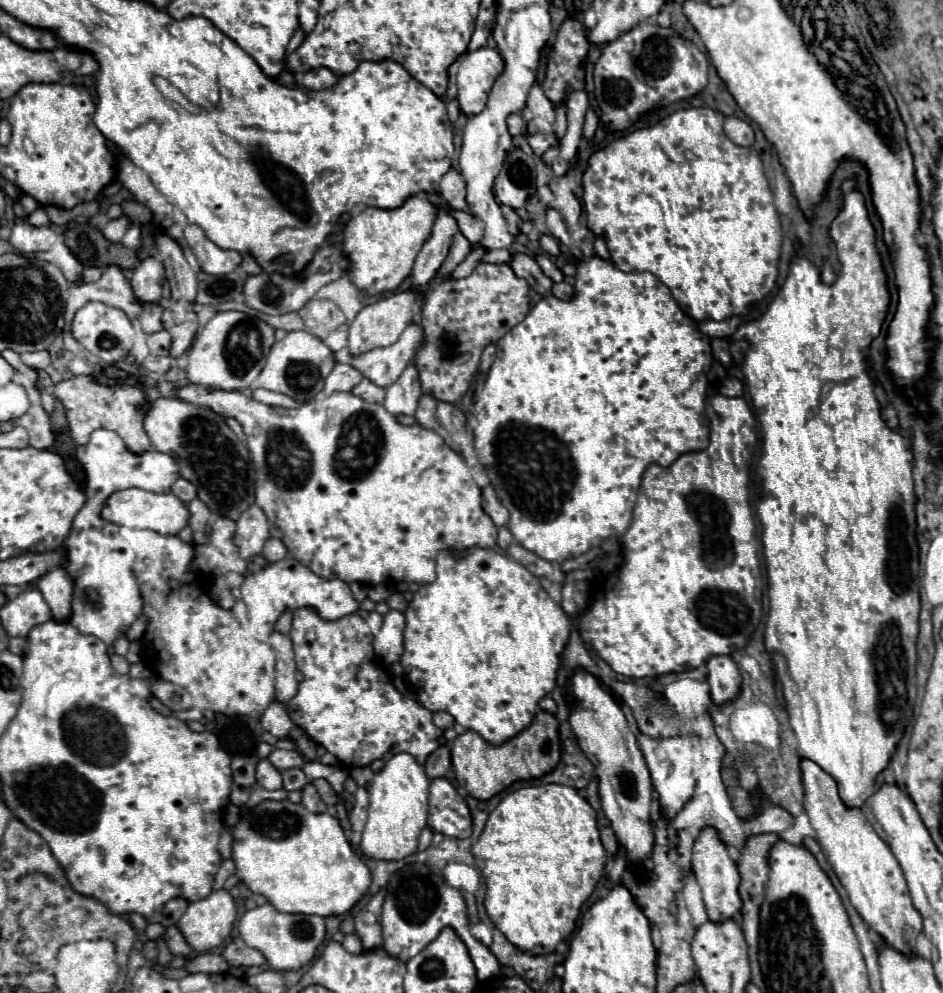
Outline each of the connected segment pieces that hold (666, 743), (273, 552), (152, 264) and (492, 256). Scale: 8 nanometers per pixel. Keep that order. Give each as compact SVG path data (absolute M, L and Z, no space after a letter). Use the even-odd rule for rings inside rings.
M637 732L637 740L639 740L639 748L645 756L647 768L651 772L653 784L659 792L659 804L663 808L663 814L667 818L673 818L685 806L685 802L693 796L695 782L697 782L697 770L701 770L701 764L703 764L703 756L701 756L697 738L695 736L651 738L651 736Z
M269 538L265 542L265 548L263 548L261 556L265 556L269 562L279 562L279 560L283 560L287 556L287 548L285 548L285 544L281 540Z
M145 258L135 270L131 278L131 286L139 300L143 302L161 302L161 286L165 280L163 264L155 258Z
M487 250L485 254L483 254L483 258L481 258L481 262L489 262L489 264L505 264L505 262L509 262L509 258L511 258L511 252L509 250Z

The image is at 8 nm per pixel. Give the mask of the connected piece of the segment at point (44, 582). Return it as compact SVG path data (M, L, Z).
M63 568L49 570L39 578L37 588L41 590L45 602L49 604L53 618L65 622L71 618L71 598L73 598L73 582L71 576Z

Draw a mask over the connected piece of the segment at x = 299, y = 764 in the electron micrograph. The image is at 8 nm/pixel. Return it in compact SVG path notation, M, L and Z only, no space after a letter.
M273 750L267 758L279 772L281 770L289 770L289 768L303 768L305 760L299 752L295 750Z

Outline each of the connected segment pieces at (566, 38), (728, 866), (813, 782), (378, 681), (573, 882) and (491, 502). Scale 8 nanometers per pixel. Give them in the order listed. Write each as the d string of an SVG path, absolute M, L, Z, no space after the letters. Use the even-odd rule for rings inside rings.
M565 18L565 22L559 26L557 30L557 40L555 44L551 46L551 52L547 56L547 68L545 68L545 80L541 84L545 96L553 102L555 108L559 108L567 96L573 92L573 90L583 90L585 88L585 60L587 60L587 54L589 54L589 40L585 36L585 30L583 30L583 24L579 18Z
M711 826L701 828L695 844L693 844L693 858L691 858L691 868L697 876L697 882L703 892L703 902L707 908L707 914L713 922L723 922L731 916L735 916L741 908L741 898L739 898L739 872L735 862L727 854L727 846L719 838L719 832Z
M807 758L801 760L799 768L805 792L805 814L817 832L817 840L829 864L847 890L851 904L881 938L885 932L889 932L889 944L897 946L901 940L905 940L907 946L915 946L915 938L923 928L923 920L911 904L901 866L891 854L889 846L873 830L861 808L849 808L843 804L833 776L829 776L821 766Z
M297 608L293 612L293 628L289 632L295 648L295 664L297 670L303 674L299 682L299 690L291 702L287 702L287 712L291 720L307 734L309 740L321 744L327 752L331 752L341 764L345 766L369 766L373 760L383 758L385 752L407 752L415 756L419 764L425 764L427 756L439 746L439 738L443 730L439 730L433 720L431 712L417 704L415 700L403 696L391 682L383 682L383 668L375 660L373 646L371 646L371 630L367 622L357 616L349 614L347 618L339 620L323 620L313 608ZM351 628L355 628L357 638L351 640Z
M561 784L525 786L509 792L489 814L487 828L473 844L471 854L487 886L485 910L489 918L513 946L531 954L555 952L561 940L570 938L581 904L591 896L607 860L599 840L595 810L575 788Z
M485 486L483 488L483 510L491 516L491 520L495 522L495 526L505 526L509 522L509 512L507 508L499 502L499 498L495 496L495 490L493 486Z

